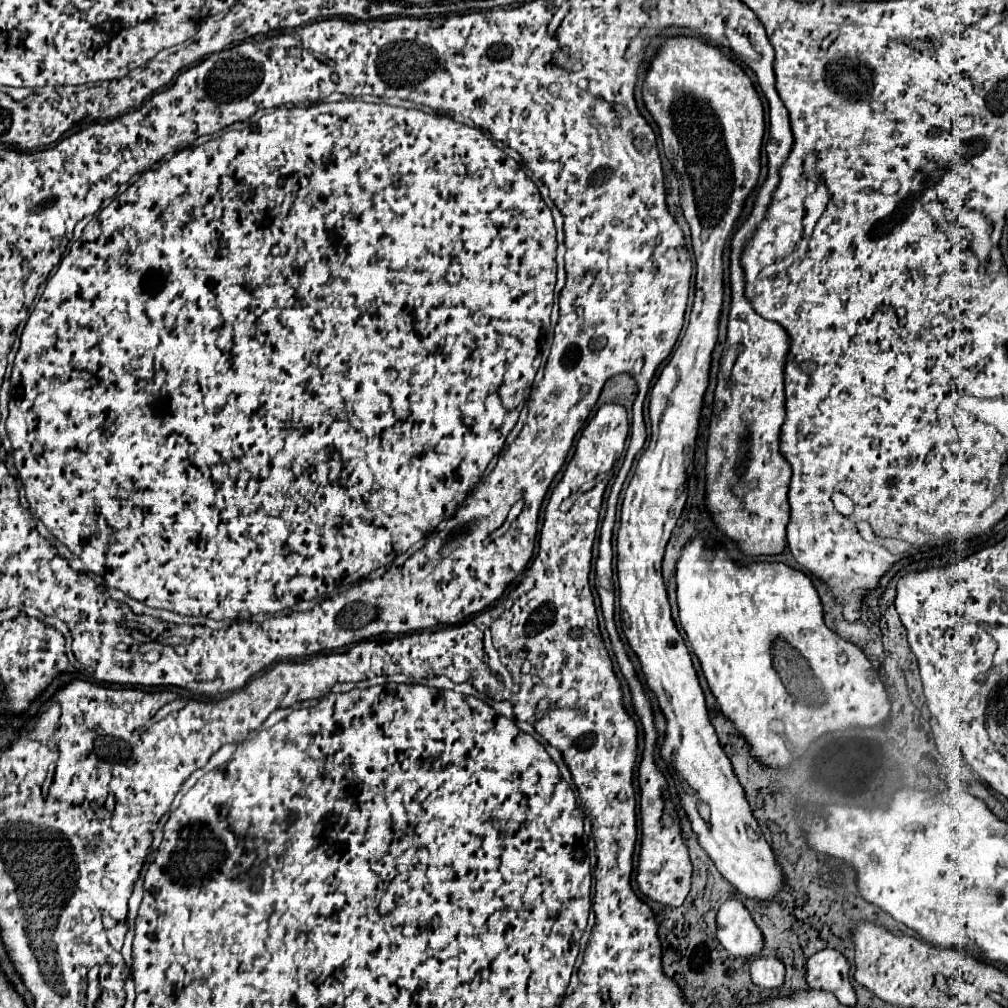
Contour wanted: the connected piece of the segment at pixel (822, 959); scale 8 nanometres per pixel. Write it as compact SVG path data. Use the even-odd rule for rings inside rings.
M824 948L806 960L806 984L816 990L832 992L840 1004L854 1006L856 994L850 984L850 966L838 950Z

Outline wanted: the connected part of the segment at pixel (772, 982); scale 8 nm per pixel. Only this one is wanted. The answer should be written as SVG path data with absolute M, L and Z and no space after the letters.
M756 956L750 962L750 978L760 988L780 988L784 984L784 964L776 956Z

